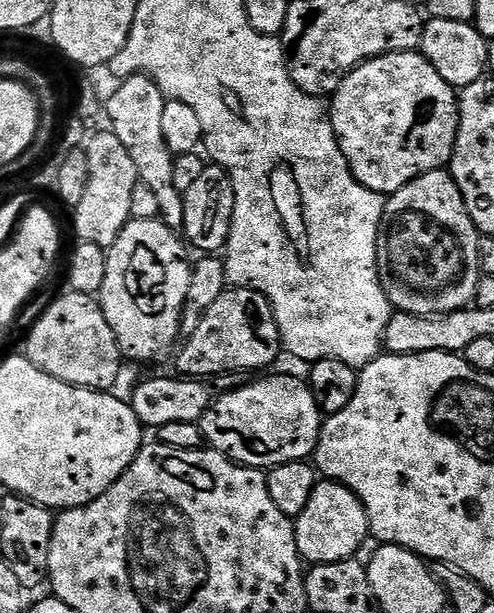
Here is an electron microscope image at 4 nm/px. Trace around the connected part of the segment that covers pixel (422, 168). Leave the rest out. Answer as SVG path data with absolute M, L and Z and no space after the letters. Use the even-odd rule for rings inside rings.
M406 50L382 54L350 70L329 98L329 117L341 152L353 176L365 188L390 196L417 176L444 169L455 151L459 131L459 104L453 87L429 64L421 52Z

